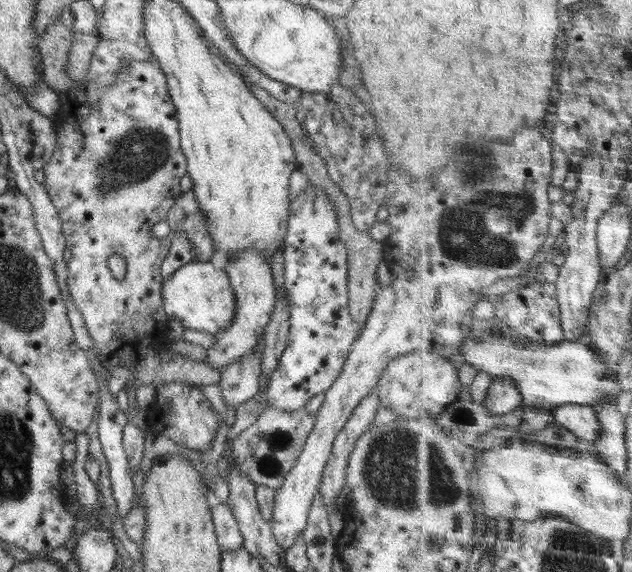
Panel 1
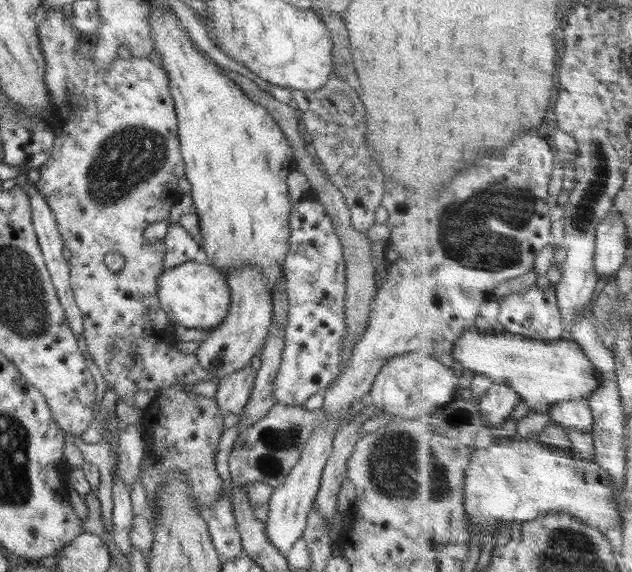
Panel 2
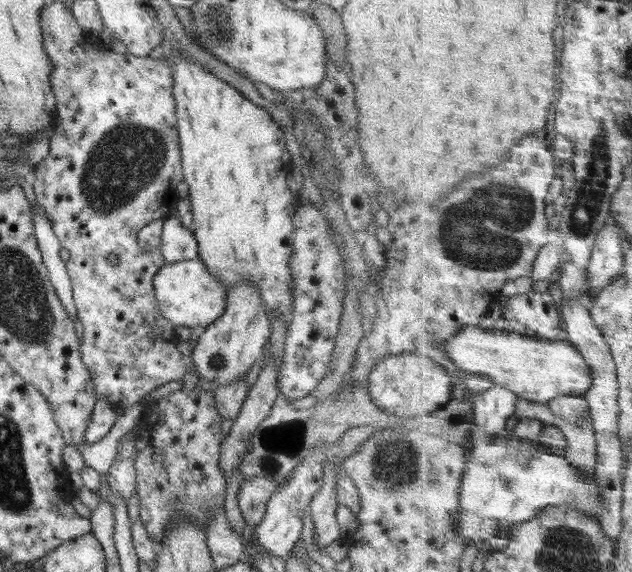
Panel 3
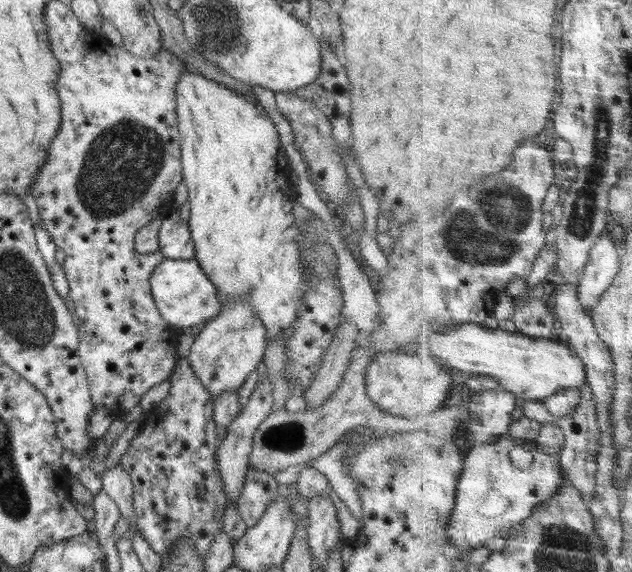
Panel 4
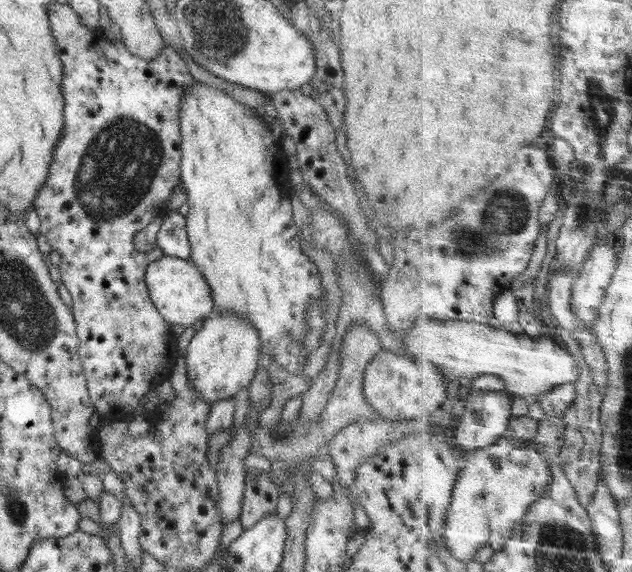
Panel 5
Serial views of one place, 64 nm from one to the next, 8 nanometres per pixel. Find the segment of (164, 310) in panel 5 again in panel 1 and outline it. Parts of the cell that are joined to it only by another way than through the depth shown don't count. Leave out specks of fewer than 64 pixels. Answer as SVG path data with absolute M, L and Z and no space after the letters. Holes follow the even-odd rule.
M192 260L183 264L170 278L163 278L159 294L168 320L179 320L185 328L198 332L216 335L232 326L232 318L236 316L236 295L228 275L224 269L215 268L210 261Z

